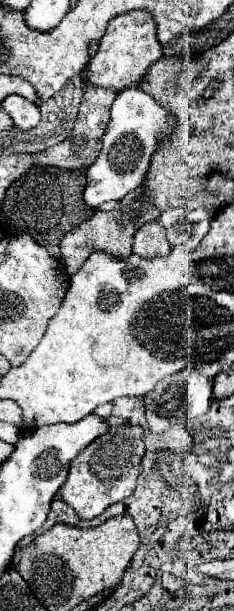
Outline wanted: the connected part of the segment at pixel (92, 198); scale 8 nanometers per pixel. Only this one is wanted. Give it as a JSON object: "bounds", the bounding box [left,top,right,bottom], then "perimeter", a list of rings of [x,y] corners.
{"bounds":[85,87,177,207],"perimeter":[[[141,87],[123,89],[111,107],[111,121],[107,133],[103,137],[103,149],[97,161],[87,169],[87,187],[85,187],[85,203],[89,207],[97,207],[103,201],[119,201],[129,191],[139,187],[147,175],[153,153],[159,143],[171,135],[177,127],[177,119],[163,109],[149,93],[141,91]]]}

